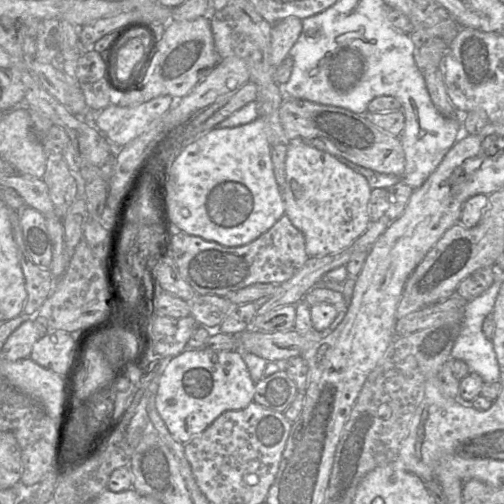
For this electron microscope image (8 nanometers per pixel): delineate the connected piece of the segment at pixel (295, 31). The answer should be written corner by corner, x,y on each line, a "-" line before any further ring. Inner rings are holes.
288,17
273,24
271,31
270,62
278,69
302,32
302,20

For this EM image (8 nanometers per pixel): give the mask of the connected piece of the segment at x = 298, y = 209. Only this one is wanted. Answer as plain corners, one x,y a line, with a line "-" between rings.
299,139
291,140
285,158
286,182
283,188
285,215
303,234
309,257
337,253
349,247
370,223
368,202
372,188
364,176
343,164
336,156
310,146

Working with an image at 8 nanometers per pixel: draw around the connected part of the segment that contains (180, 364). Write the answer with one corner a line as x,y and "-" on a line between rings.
186,348
171,358
160,376
156,409
172,436
186,444
222,413
248,407
254,394
255,383
242,352

